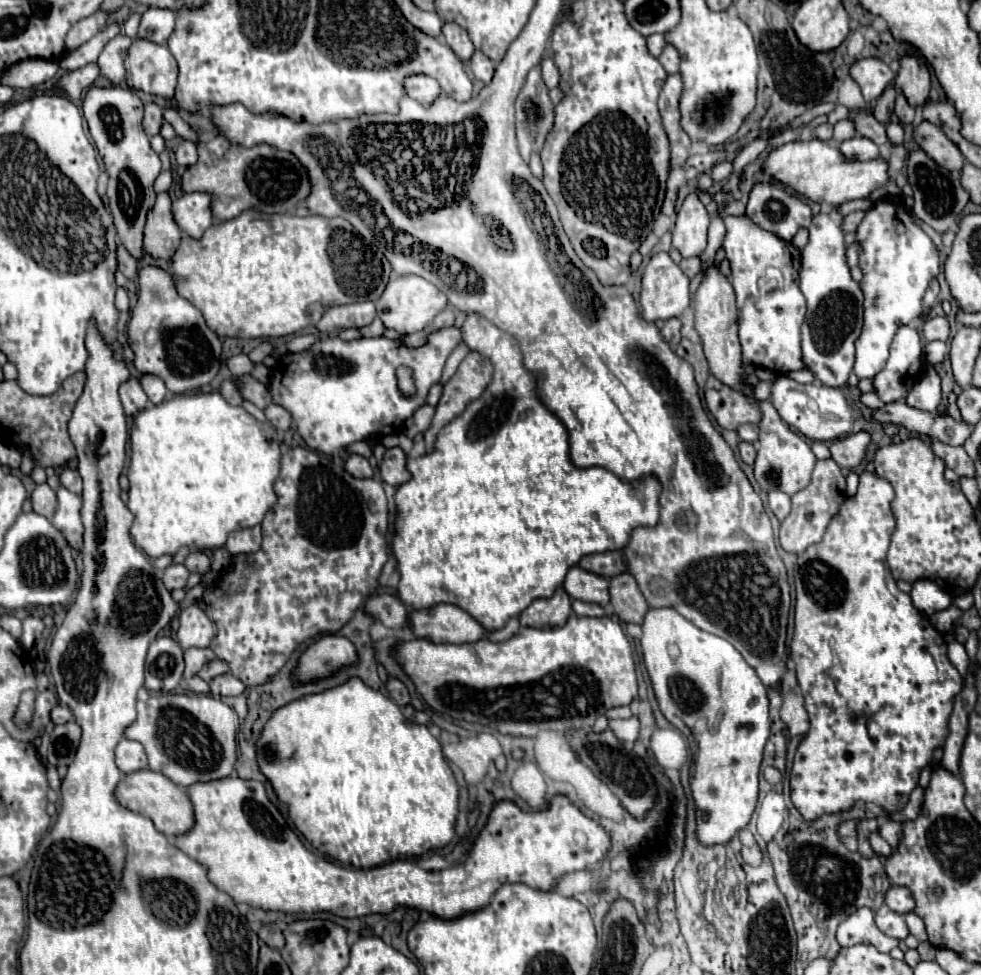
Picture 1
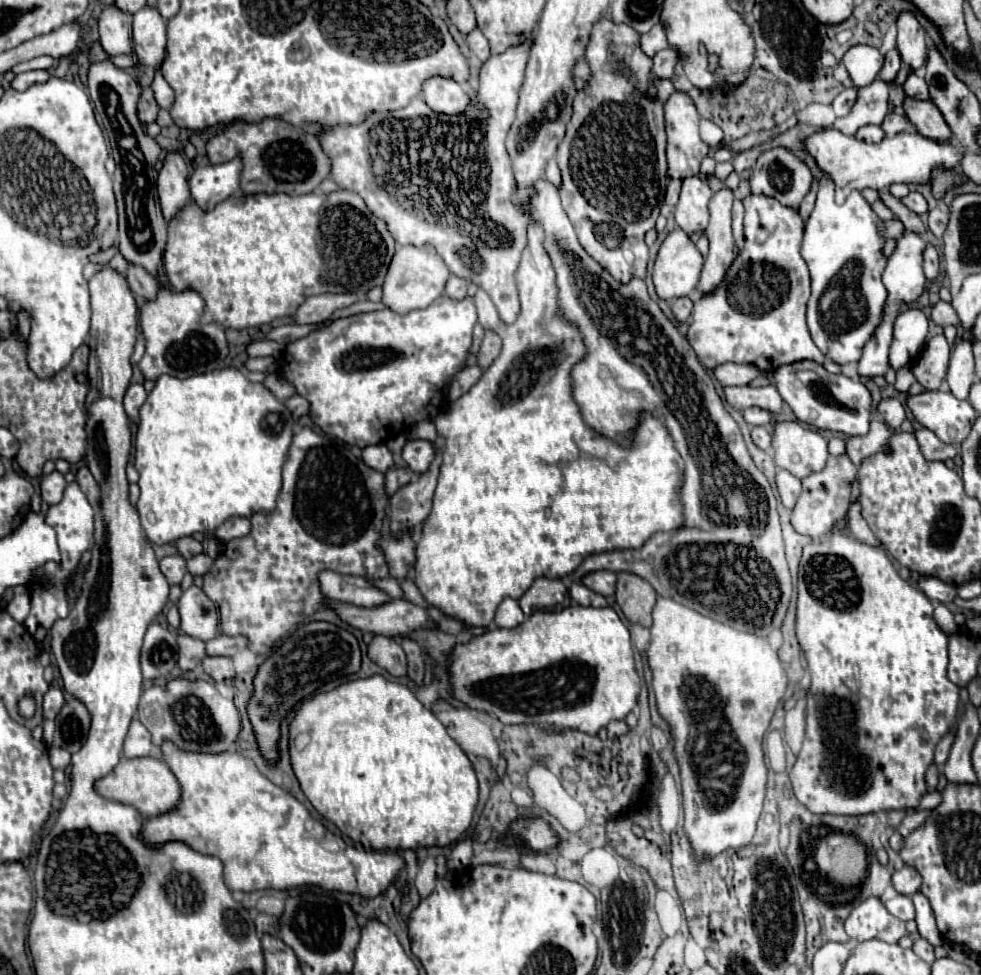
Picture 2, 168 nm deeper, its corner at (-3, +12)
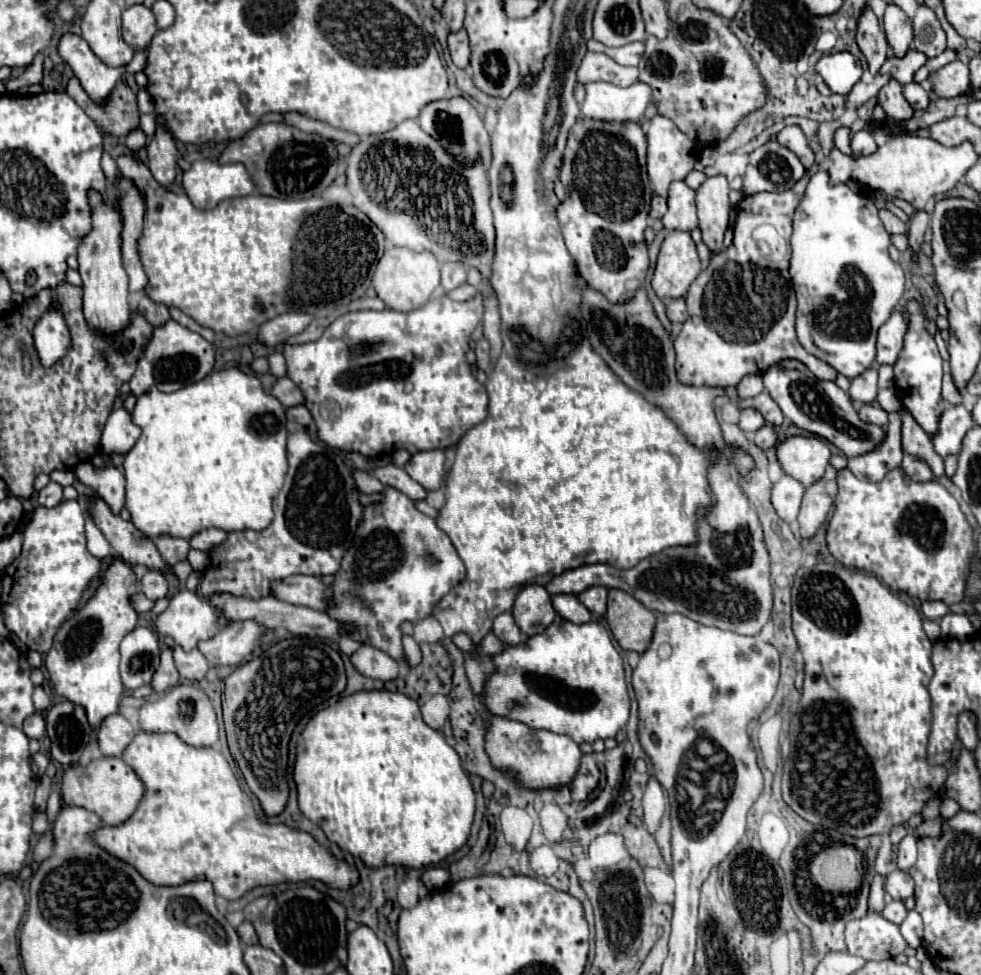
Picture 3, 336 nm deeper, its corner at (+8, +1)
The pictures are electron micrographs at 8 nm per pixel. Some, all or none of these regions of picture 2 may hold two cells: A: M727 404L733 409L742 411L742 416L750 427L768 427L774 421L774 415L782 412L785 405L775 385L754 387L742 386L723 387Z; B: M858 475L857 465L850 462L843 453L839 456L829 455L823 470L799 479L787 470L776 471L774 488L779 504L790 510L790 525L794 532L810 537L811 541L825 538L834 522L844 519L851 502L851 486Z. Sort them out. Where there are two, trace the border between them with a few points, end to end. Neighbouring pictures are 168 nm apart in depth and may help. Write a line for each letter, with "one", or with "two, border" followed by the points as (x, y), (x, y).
A: two, border (742, 411), (746, 407), (757, 405), (762, 409), (767, 409), (773, 415)
B: two, border (801, 479), (801, 491), (791, 511)

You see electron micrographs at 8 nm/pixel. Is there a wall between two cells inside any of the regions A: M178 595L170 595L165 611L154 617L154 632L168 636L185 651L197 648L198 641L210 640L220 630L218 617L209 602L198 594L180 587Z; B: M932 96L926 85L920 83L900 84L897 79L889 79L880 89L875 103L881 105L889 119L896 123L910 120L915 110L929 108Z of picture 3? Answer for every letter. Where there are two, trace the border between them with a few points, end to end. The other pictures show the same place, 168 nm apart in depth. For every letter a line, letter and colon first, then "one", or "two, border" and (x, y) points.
A: one
B: two, border (903, 84), (903, 96), (914, 110)

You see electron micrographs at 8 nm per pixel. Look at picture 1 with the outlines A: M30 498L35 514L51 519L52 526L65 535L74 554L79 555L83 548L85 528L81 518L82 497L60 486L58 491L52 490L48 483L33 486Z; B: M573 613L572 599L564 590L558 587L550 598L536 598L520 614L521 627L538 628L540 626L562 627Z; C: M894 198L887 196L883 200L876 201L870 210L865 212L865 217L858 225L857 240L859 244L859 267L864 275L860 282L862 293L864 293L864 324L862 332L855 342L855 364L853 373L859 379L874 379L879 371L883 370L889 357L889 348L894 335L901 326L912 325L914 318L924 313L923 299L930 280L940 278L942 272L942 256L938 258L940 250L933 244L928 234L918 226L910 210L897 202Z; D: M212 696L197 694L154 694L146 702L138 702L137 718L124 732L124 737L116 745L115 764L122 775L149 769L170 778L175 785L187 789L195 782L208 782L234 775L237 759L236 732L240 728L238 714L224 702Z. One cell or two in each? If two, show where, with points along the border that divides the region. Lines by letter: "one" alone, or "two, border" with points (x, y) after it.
A: two, border (56, 491), (57, 504), (52, 518)
B: one
C: one
D: two, border (124, 737), (135, 739), (141, 745), (149, 768)

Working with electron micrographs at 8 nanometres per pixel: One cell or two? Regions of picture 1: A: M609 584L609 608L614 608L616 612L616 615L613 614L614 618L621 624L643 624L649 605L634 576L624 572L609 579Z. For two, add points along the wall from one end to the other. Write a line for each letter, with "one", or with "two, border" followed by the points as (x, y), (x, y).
A: one

